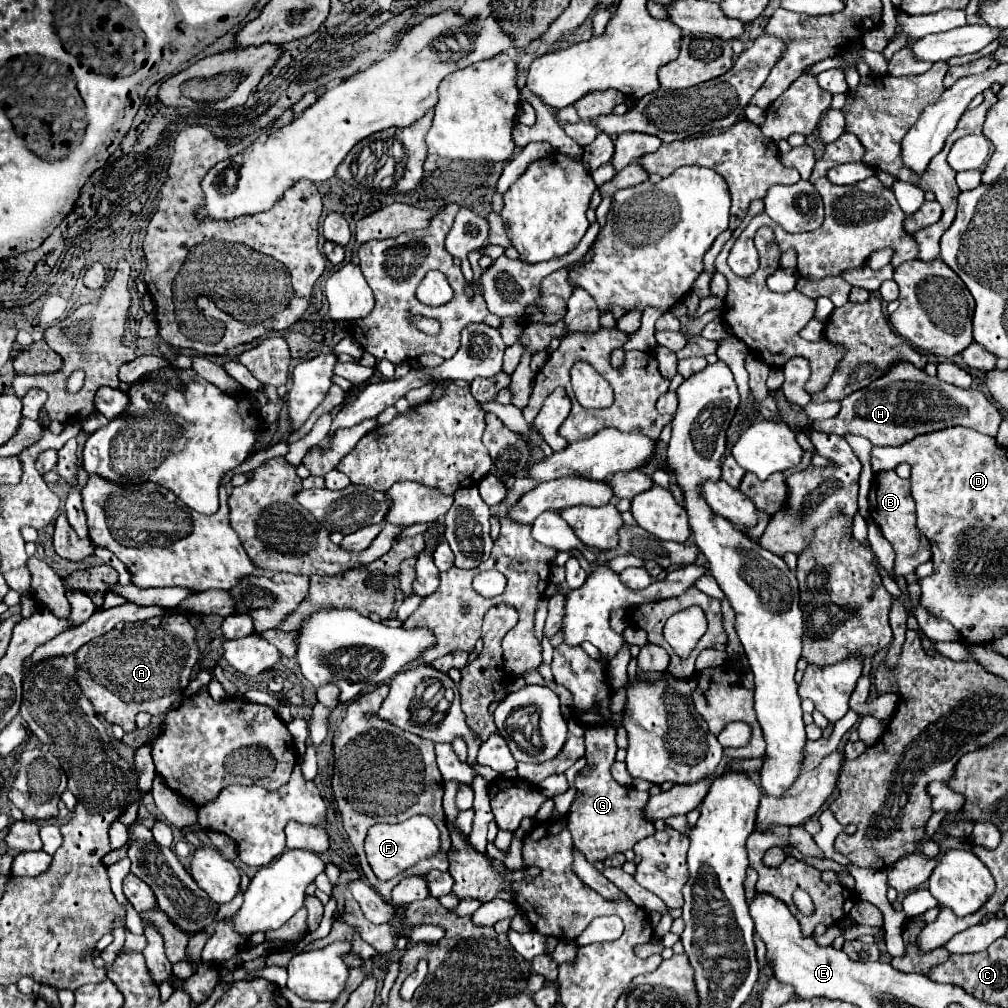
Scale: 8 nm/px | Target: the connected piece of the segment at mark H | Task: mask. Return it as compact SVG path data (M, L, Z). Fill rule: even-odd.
M899 363L891 371L887 371L885 377L873 381L869 387L847 395L841 401L839 415L823 423L813 423L813 427L809 427L809 433L813 429L835 435L853 433L867 437L873 445L895 447L907 443L915 435L933 433L957 425L995 437L1001 421L1001 411L979 389L961 389L937 377L931 377L909 363Z

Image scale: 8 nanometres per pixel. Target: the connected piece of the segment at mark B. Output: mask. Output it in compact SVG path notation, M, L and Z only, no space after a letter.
M881 471L873 477L869 491L869 513L879 525L883 537L893 545L895 551L895 577L915 573L915 569L931 559L931 543L921 531L917 531L915 519L915 501L911 497L911 483L897 477L895 471Z

